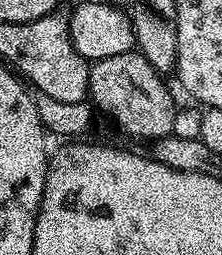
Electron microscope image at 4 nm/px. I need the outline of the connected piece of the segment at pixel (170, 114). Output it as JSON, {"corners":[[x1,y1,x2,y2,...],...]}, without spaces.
{"corners":[[131,49,119,56,107,56,90,65,87,98,104,117,106,114,127,137,138,138,141,142,152,144,158,138,170,137,172,124,179,109,178,103,173,103,173,94,165,87,164,82,163,76,144,59,144,56,138,53,136,49]]}

